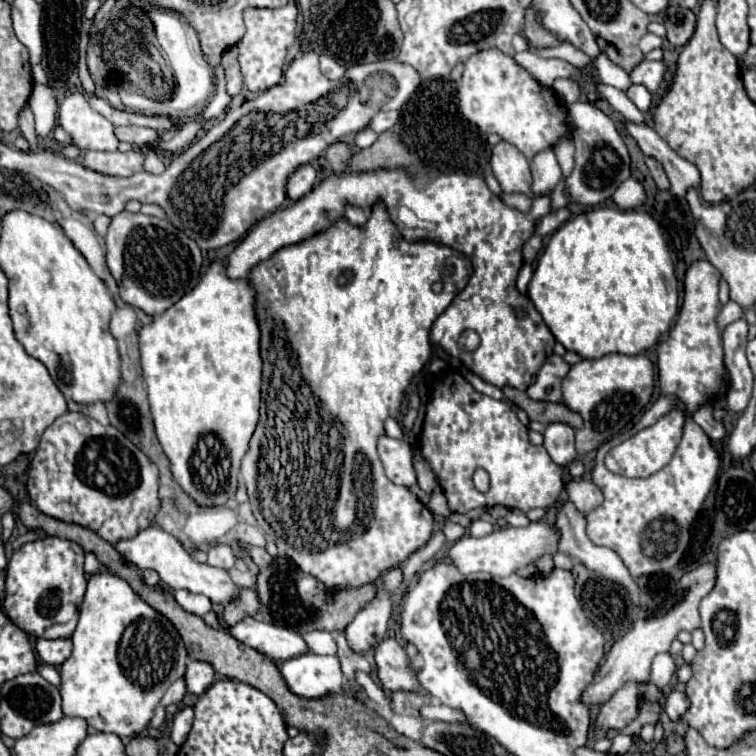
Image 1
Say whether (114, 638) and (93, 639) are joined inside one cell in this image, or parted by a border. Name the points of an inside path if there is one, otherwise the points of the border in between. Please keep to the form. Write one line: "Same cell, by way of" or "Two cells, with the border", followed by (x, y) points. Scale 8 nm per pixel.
Same cell, by way of (104, 637)

